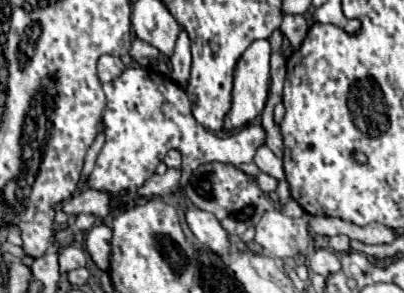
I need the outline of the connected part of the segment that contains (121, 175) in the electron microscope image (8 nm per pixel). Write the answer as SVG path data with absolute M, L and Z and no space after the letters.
M131 66L125 68L123 74L119 78L115 78L113 82L103 84L103 92L107 96L107 108L103 112L103 124L105 124L105 146L97 156L97 164L87 180L87 186L95 188L95 190L105 190L113 194L113 204L121 206L121 204L135 204L139 198L135 194L135 190L139 186L143 186L143 182L147 178L151 178L155 174L157 164L165 158L165 154L169 150L178 150L183 159L184 167L181 171L180 186L186 186L189 182L191 174L205 162L227 162L227 164L243 164L243 162L253 162L253 154L257 152L257 146L263 146L267 140L265 128L261 124L249 124L245 128L241 128L239 132L227 134L225 138L207 132L191 114L191 104L189 98L185 94L183 88L179 88L175 82L163 78L159 72L155 74L151 68L141 68L141 66Z

